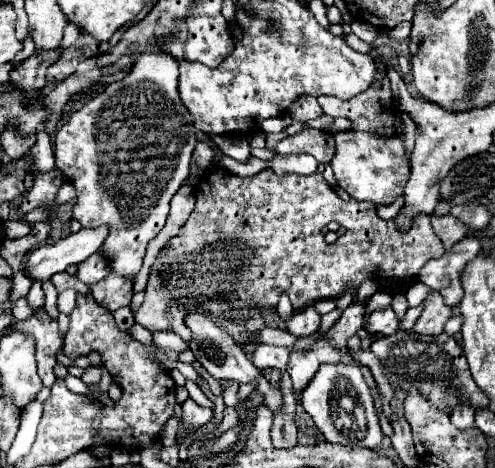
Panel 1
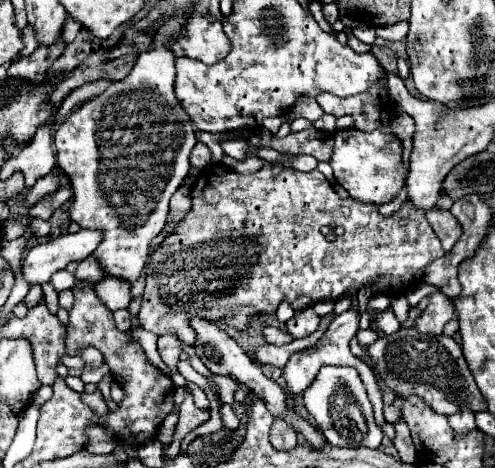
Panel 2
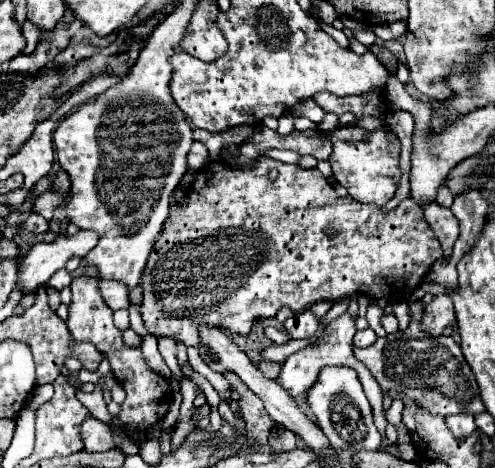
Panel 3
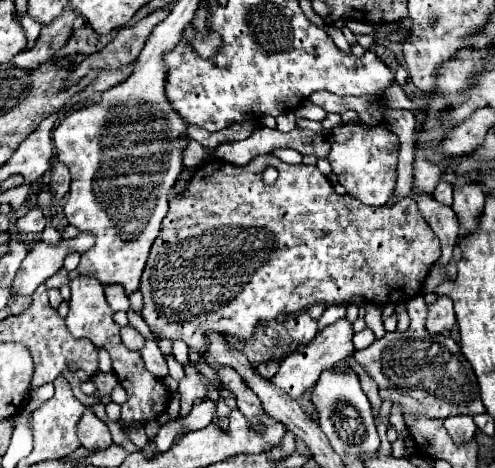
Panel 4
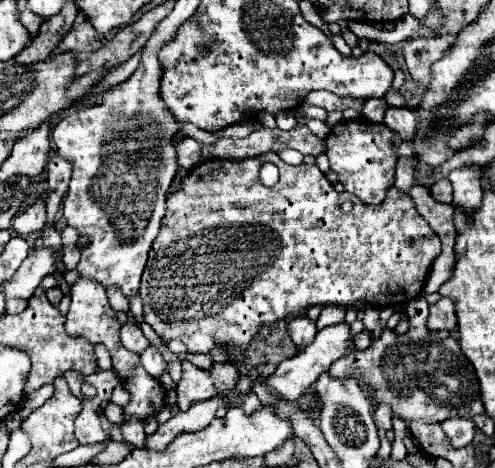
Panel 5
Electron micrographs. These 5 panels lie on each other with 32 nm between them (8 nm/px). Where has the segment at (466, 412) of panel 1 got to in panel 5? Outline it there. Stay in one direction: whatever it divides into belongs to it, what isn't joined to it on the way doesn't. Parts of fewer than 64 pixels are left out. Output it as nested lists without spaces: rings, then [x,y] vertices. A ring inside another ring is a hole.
[[[454,416],[454,418],[448,418],[442,422],[442,428],[448,436],[448,440],[452,440],[452,446],[454,448],[460,448],[460,446],[468,446],[474,438],[474,422],[472,418],[460,418],[460,416]]]

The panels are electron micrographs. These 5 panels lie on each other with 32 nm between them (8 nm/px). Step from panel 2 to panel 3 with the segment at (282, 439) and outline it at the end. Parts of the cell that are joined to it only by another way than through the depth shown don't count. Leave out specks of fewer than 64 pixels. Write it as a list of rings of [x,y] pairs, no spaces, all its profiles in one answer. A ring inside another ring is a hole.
[[[282,430],[280,436],[274,436],[274,452],[290,452],[296,448],[296,434],[290,430]]]

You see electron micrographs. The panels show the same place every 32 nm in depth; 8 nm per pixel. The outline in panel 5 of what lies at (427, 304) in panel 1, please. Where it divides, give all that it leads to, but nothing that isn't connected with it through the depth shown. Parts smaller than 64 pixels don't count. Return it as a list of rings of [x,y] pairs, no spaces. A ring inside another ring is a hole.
[[[440,298],[430,306],[430,316],[426,322],[428,330],[454,330],[456,328],[456,312],[450,298]]]

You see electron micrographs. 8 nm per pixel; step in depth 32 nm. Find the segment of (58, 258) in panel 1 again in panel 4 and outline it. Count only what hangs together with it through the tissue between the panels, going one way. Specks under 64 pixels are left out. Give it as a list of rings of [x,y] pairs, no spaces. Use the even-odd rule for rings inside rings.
[[[80,232],[72,240],[60,240],[56,246],[36,242],[28,256],[24,258],[14,284],[12,294],[16,296],[32,296],[34,290],[44,284],[52,274],[56,274],[64,266],[64,258],[72,252],[84,254],[94,246],[96,238],[90,232]]]

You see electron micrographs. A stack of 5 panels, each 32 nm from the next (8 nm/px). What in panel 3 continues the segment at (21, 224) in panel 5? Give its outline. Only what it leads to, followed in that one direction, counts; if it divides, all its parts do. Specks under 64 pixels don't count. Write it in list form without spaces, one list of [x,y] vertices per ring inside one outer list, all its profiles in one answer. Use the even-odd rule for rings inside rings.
[[[28,214],[22,228],[28,232],[34,232],[34,234],[44,234],[48,230],[48,222],[40,214]]]

